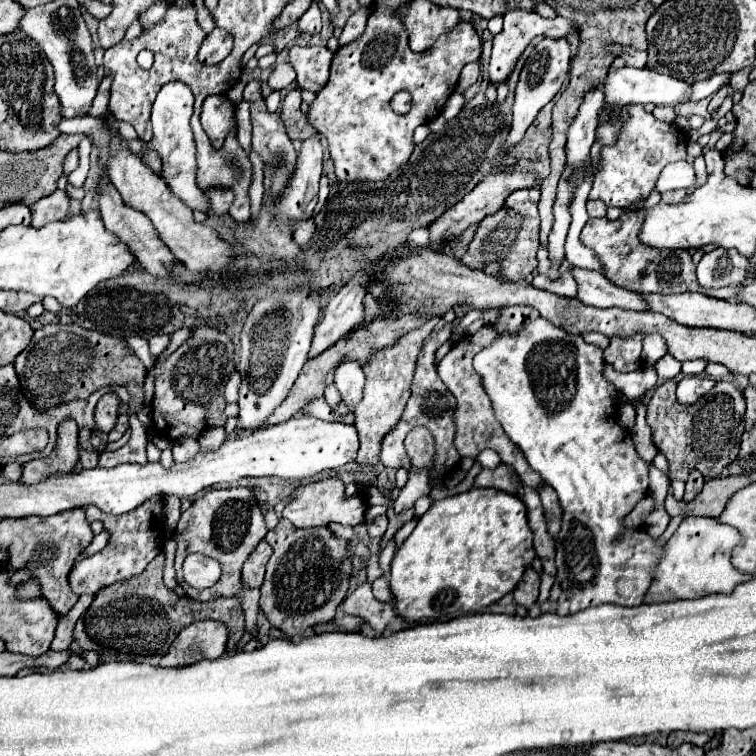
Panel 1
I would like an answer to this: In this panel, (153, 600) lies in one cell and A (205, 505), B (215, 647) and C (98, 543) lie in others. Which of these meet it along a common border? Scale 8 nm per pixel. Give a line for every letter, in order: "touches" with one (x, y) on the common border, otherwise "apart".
A: touches (223, 597)
B: touches (203, 620)
C: apart

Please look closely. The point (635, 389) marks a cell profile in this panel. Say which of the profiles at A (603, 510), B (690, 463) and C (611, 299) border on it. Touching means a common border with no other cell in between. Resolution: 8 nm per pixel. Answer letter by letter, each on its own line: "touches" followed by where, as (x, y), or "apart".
A: touches (606, 378)
B: touches (652, 389)
C: apart

